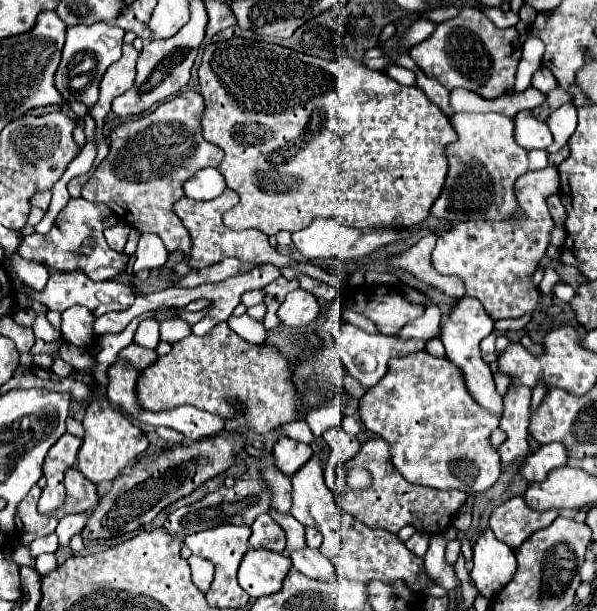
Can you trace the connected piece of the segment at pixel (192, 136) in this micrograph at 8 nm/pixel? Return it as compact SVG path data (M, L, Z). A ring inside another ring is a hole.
M187 91L165 101L153 113L115 127L111 131L109 155L81 189L81 197L107 205L137 231L159 235L167 253L181 251L183 261L173 267L173 273L179 277L191 271L187 265L191 241L187 229L173 217L173 203L183 197L183 181L203 167L217 167L221 163L221 149L201 137L201 109L201 95Z

